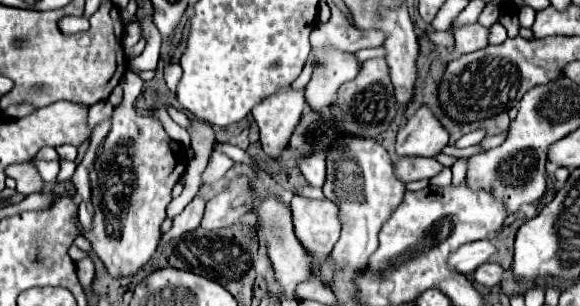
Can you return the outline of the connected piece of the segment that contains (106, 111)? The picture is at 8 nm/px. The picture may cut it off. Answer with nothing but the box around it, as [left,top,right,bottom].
[88,100,112,130]

